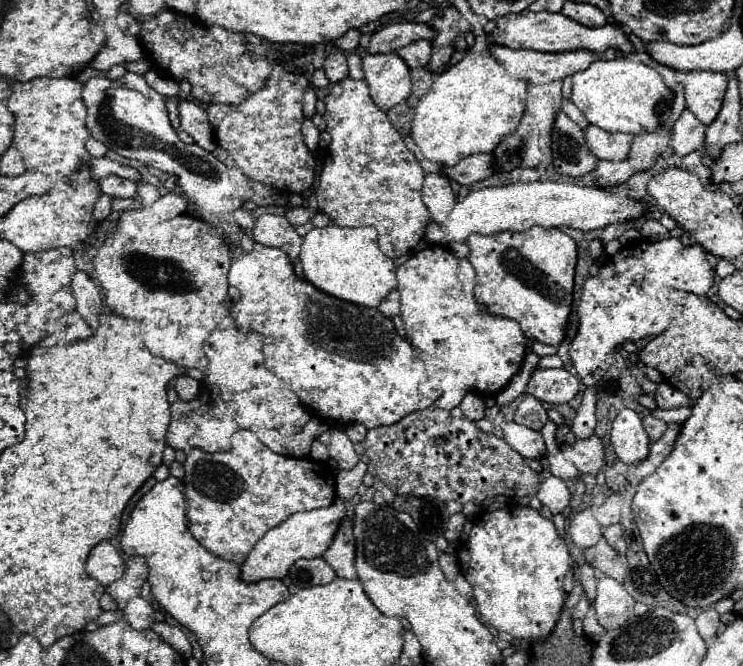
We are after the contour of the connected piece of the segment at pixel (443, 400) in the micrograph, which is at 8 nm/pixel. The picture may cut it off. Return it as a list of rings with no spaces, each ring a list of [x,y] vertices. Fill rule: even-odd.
[[[449,390],[449,392],[443,392],[435,404],[437,404],[439,408],[451,410],[451,408],[455,408],[455,406],[461,402],[461,398],[465,396],[465,392],[467,392],[467,390]]]

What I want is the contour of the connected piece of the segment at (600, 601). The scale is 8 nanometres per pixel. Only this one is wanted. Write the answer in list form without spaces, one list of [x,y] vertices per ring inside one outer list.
[[[603,576],[597,584],[597,596],[593,600],[593,608],[597,610],[599,624],[603,628],[619,628],[633,616],[635,600],[623,588],[621,582]]]

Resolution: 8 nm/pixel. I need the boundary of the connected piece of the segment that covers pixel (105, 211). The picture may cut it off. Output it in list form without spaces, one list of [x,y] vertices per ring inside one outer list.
[[[103,194],[99,198],[99,202],[93,206],[93,212],[91,212],[93,218],[95,218],[95,222],[101,222],[101,220],[105,220],[111,214],[111,202],[113,202],[113,196]]]

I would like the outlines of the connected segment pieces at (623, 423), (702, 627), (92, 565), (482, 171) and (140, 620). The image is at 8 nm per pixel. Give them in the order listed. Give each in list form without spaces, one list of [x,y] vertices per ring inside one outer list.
[[[623,408],[617,412],[613,424],[611,424],[611,446],[613,452],[625,462],[635,464],[649,456],[651,438],[643,430],[641,418],[631,408]]]
[[[707,608],[707,610],[703,610],[703,612],[695,618],[695,622],[697,622],[699,634],[701,634],[705,640],[709,640],[709,638],[713,638],[715,632],[717,632],[719,614],[717,614],[715,608]]]
[[[99,542],[89,554],[85,570],[97,582],[101,582],[103,586],[109,586],[125,572],[125,562],[113,544]]]
[[[473,154],[455,166],[443,166],[443,174],[461,186],[479,182],[491,174],[491,154]]]
[[[133,598],[125,606],[125,620],[135,628],[135,630],[147,630],[155,622],[153,618],[153,606],[143,600],[143,598]]]

